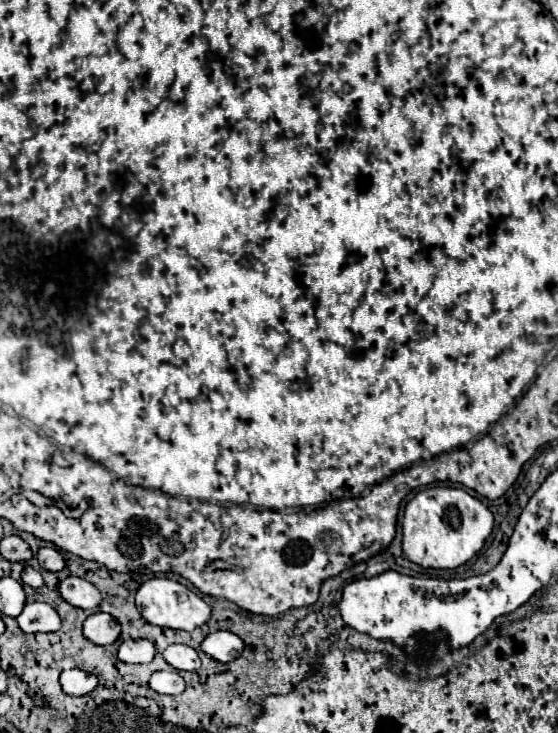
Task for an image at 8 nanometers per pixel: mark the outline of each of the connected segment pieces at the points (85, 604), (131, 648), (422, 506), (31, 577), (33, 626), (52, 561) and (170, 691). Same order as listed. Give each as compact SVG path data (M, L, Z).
M67 576L59 584L59 594L77 608L97 608L101 604L101 592L91 582L77 576Z
M123 640L119 646L119 660L129 664L145 664L155 658L157 650L151 640Z
M435 486L421 490L405 506L403 552L423 568L457 568L469 562L485 544L493 530L493 514L477 498L461 488Z
M25 566L25 568L23 568L21 580L23 580L23 584L27 584L27 586L31 586L31 588L41 588L41 586L43 586L43 578L41 578L39 570L35 570L35 568L31 568L31 566Z
M33 602L25 604L23 612L17 616L19 628L25 634L37 634L37 632L57 632L61 628L61 618L55 612L53 606L47 602Z
M39 548L37 560L39 566L49 572L61 572L65 568L65 560L57 548Z
M167 670L167 672L155 672L149 680L149 688L155 690L157 694L165 694L165 696L177 696L185 690L185 680L175 672L175 670Z

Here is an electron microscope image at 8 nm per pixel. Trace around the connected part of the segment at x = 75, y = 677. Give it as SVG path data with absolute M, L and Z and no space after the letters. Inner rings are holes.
M79 668L63 670L61 672L61 686L63 686L63 692L69 696L85 696L97 686L97 678L89 672L79 670Z

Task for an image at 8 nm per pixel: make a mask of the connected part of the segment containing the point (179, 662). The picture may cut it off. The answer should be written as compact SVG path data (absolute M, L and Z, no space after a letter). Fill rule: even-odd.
M171 644L163 652L165 662L173 666L175 670L185 670L185 672L195 672L201 666L201 660L197 652L191 646L185 644Z

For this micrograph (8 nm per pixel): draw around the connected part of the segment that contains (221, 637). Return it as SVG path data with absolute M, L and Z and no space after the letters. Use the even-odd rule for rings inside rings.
M219 630L215 634L209 634L203 640L201 650L207 656L219 660L219 662L231 662L231 660L235 660L235 658L241 656L243 646L245 644L243 644L243 640L239 636L235 636L231 632L225 632L225 630Z

